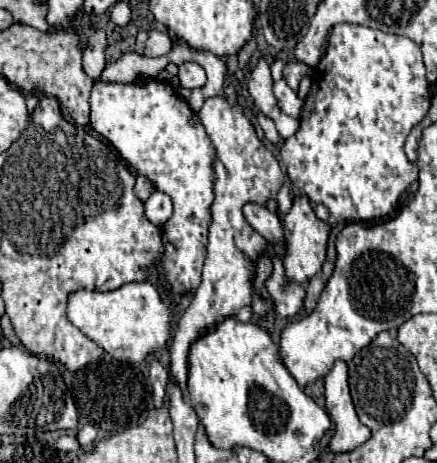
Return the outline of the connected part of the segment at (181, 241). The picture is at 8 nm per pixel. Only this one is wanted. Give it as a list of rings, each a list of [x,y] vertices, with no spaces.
[[[139,78],[137,82],[121,84],[121,82],[103,82],[97,80],[91,88],[91,126],[95,132],[105,136],[119,154],[129,162],[129,166],[145,176],[155,190],[161,190],[171,196],[175,212],[173,216],[161,226],[161,240],[165,252],[161,254],[161,272],[165,280],[171,284],[175,294],[195,292],[201,284],[201,270],[207,254],[207,232],[211,226],[211,204],[215,200],[213,180],[215,180],[215,148],[211,148],[211,140],[205,128],[197,122],[191,124],[193,110],[189,104],[179,96],[179,92],[165,80],[157,78]]]

